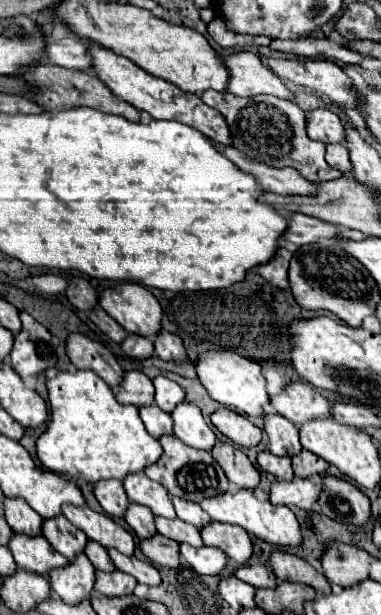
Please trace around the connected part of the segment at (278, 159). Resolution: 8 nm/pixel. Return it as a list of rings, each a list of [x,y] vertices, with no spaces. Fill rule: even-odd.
[[[206,90],[202,94],[202,102],[208,104],[210,108],[216,108],[226,118],[232,138],[234,138],[234,148],[238,148],[246,156],[250,156],[258,162],[264,162],[268,166],[274,166],[274,168],[292,166],[304,178],[310,178],[310,182],[316,182],[316,184],[342,176],[342,172],[338,172],[326,164],[324,144],[308,138],[306,112],[292,100],[282,100],[276,96],[240,98],[240,96],[228,94],[228,92]]]

